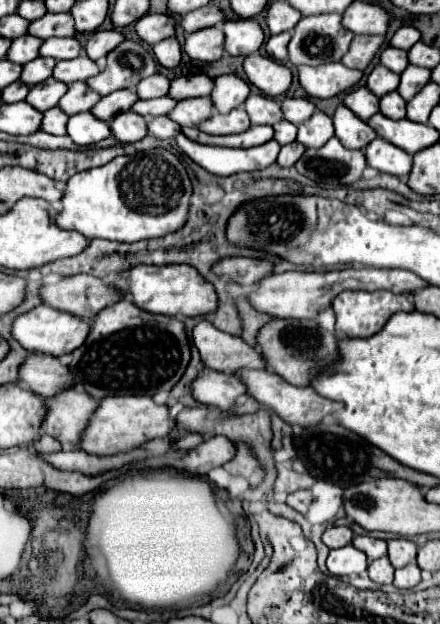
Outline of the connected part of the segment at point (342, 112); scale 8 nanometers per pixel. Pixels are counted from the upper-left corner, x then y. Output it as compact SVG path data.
M338 106L332 120L336 138L350 150L362 150L376 138L376 132L346 106Z

